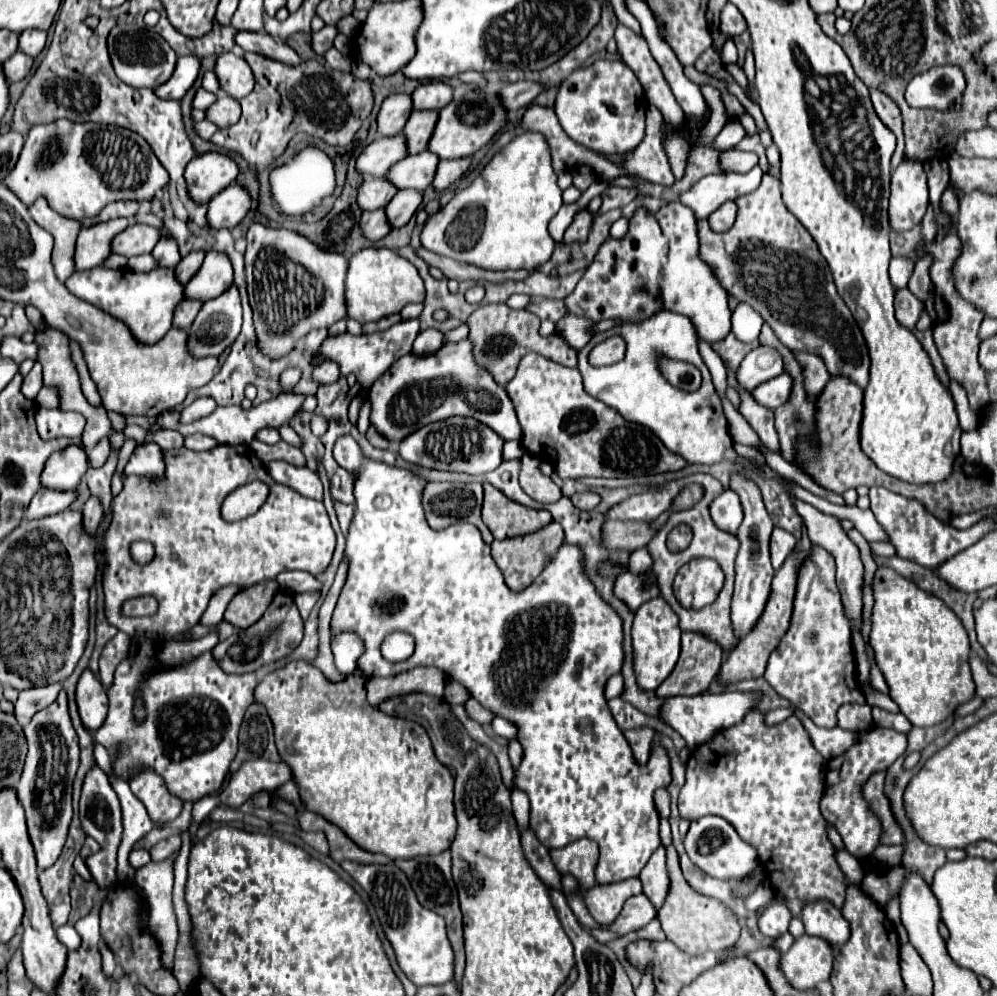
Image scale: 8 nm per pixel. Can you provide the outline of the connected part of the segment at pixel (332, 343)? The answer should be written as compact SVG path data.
M418 318L398 322L392 328L384 330L384 332L374 332L374 334L352 336L352 334L344 332L344 334L338 334L338 336L328 336L314 354L322 356L324 360L338 362L338 366L342 370L340 376L346 378L348 374L354 374L358 384L366 392L372 386L372 382L376 382L400 356L412 352L412 344L414 344L418 332L420 332L420 320Z

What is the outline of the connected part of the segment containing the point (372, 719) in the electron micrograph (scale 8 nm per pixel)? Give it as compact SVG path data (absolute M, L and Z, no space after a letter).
M294 660L294 662L288 662L286 666L282 666L282 668L278 668L278 670L264 676L264 680L254 690L254 702L266 706L266 710L270 714L270 720L274 722L274 738L276 738L278 754L280 754L282 762L290 766L292 780L298 786L300 800L302 800L302 804L304 804L304 808L308 812L314 812L314 814L318 814L322 818L328 818L328 822L338 826L362 850L374 852L374 854L384 854L384 856L388 856L392 860L414 858L414 856L420 856L420 854L440 854L442 850L450 848L450 842L454 840L454 834L456 834L456 818L454 818L454 804L452 804L454 778L450 776L446 766L436 760L436 756L432 752L430 738L428 738L426 730L420 724L386 716L384 712L380 712L380 710L376 710L376 708L372 708L368 704L366 688L364 688L364 676L358 670L354 674L350 674L346 680L342 680L342 682L328 682L324 678L324 674L320 670L316 670L312 664L308 664L304 660Z

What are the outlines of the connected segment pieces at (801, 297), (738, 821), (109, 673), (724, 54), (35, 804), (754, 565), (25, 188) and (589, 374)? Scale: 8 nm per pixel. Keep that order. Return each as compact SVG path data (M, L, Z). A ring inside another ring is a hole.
M764 174L762 184L754 192L740 196L736 202L736 222L730 230L722 234L710 230L706 220L698 220L698 256L708 266L712 266L714 276L728 292L728 296L736 298L738 302L750 304L762 316L762 320L774 330L774 334L784 346L788 346L790 350L806 350L822 356L830 374L842 374L864 390L870 382L870 354L866 340L860 334L858 324L854 322L848 306L836 292L830 266L826 266L826 260L818 250L818 244L802 226L802 222L798 222L794 214L786 210L786 204L782 202L780 194L780 180L772 178L770 174Z
M748 714L742 724L718 732L692 752L686 762L686 782L678 796L678 810L680 818L688 822L706 814L728 820L740 838L756 848L758 866L762 866L772 886L772 900L784 900L792 916L802 916L804 906L818 900L830 900L840 910L846 900L846 878L834 860L834 846L826 836L826 822L820 814L824 778L826 760L814 750L808 732L796 716L786 718L778 726L766 726L762 714Z
M118 632L102 650L102 656L100 656L100 682L104 686L108 686L112 682L112 676L114 676L114 670L116 666L128 656L128 650L130 650L130 638L126 638L126 634Z
M732 38L726 40L726 44L724 44L720 56L724 65L734 64L734 62L738 60L738 56L736 56L736 45Z
M64 690L46 710L32 716L30 724L24 728L24 736L28 740L28 756L16 792L26 810L28 834L36 850L38 868L44 870L56 862L68 834L72 820L72 780L76 776L80 754L78 736L68 716Z
M732 476L732 488L734 492L740 496L742 508L744 508L744 522L738 530L738 540L740 540L740 550L736 556L736 586L734 586L734 598L732 598L732 624L734 624L734 632L738 638L746 636L756 620L760 618L764 604L768 600L770 594L770 582L774 578L774 568L770 564L770 552L768 552L768 540L772 534L772 520L764 508L762 496L758 486L744 478L744 476Z
M58 120L46 126L34 126L24 142L24 150L16 168L6 176L4 184L28 206L38 196L46 196L50 206L66 218L82 220L94 218L100 210L116 200L150 200L160 188L168 184L168 172L162 168L146 140L126 128L106 124L74 124L70 120Z
M662 310L654 314L652 318L636 324L622 324L614 326L602 334L596 334L582 350L580 350L580 362L578 370L584 378L584 390L598 398L600 402L608 404L610 408L618 410L626 420L638 422L664 442L664 446L676 454L680 454L688 464L718 464L718 462L732 462L742 466L742 470L758 470L758 466L736 454L734 440L728 430L728 422L722 410L722 402L714 390L712 376L708 366L704 364L700 350L698 350L698 332L694 330L694 324L682 316L674 314L670 310ZM610 336L622 336L626 340L626 356L624 360L606 366L606 368L594 368L588 364L588 354L594 348L594 342L602 342ZM656 356L668 356L684 362L694 362L694 366L702 372L702 386L696 392L684 392L674 388L658 370Z

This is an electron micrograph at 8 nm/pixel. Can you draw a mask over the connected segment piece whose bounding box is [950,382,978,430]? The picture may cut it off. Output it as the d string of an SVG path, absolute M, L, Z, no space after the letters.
M952 382L952 384L950 384L950 392L952 392L954 404L956 404L956 412L958 412L962 430L976 430L976 426L978 426L978 414L974 414L974 412L970 410L964 388L962 388L960 384Z

